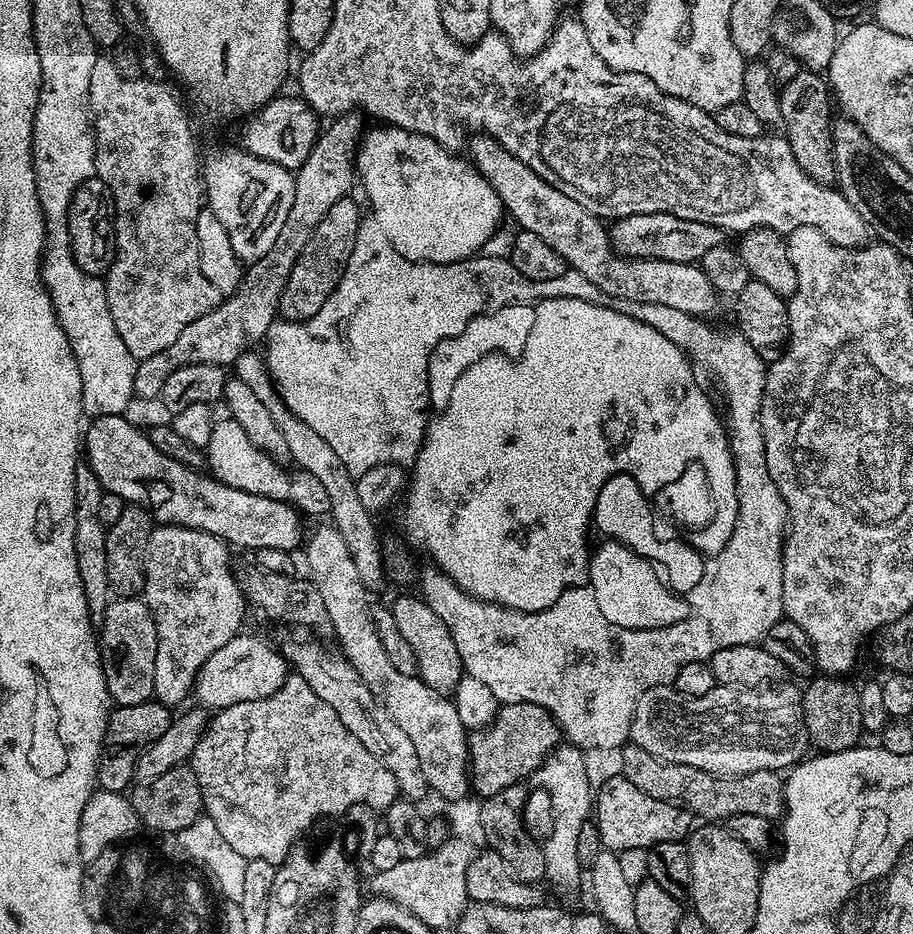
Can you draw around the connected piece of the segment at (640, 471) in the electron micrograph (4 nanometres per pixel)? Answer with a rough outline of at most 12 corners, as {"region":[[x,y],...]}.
{"region":[[582,298],[535,309],[429,419],[403,543],[544,614],[612,475],[691,464],[738,518],[685,349]]}

